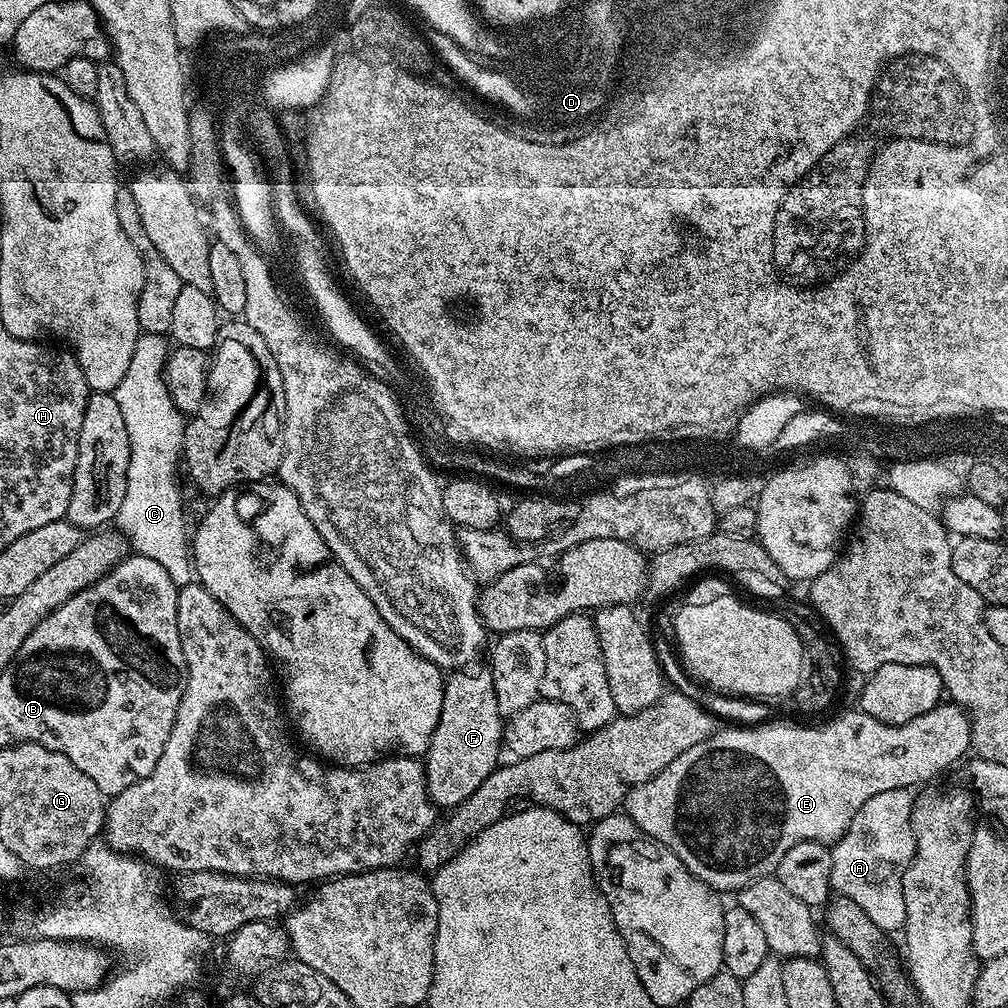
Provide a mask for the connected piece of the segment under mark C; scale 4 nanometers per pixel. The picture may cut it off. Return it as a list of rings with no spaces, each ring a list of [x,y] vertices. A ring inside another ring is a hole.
[[[149,332],[140,335],[130,367],[114,393],[130,442],[126,498],[122,498],[114,524],[124,533],[135,555],[154,558],[154,562],[170,574],[177,589],[182,589],[194,580],[190,532],[184,529],[186,512],[182,507],[182,488],[176,485],[176,467],[181,467],[184,451],[186,416],[174,406],[164,381],[164,364],[169,351],[170,344],[164,336]]]

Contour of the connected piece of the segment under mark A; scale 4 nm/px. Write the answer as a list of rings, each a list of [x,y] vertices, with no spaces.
[[[906,788],[872,795],[851,819],[842,839],[831,847],[831,884],[837,895],[858,904],[884,933],[901,931],[906,904],[902,897],[905,872],[916,854],[912,830],[913,793]]]

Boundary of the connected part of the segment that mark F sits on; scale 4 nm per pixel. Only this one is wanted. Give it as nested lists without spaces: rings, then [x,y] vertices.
[[[469,666],[463,670],[456,670],[451,673],[444,681],[444,697],[442,698],[442,714],[438,718],[438,726],[434,726],[434,734],[430,738],[430,746],[428,747],[428,751],[426,753],[426,759],[424,760],[424,773],[426,774],[426,782],[428,783],[428,797],[432,799],[432,803],[436,805],[437,809],[440,810],[454,810],[461,804],[462,802],[466,802],[466,798],[470,798],[470,794],[474,794],[474,790],[478,790],[478,786],[482,786],[482,782],[486,782],[486,778],[490,778],[490,774],[497,768],[497,766],[501,763],[502,757],[500,757],[500,748],[502,752],[502,745],[504,744],[504,730],[506,727],[505,717],[501,716],[500,711],[498,710],[498,697],[494,694],[494,678],[492,677],[491,671],[487,667],[484,668],[476,668],[477,666]]]

